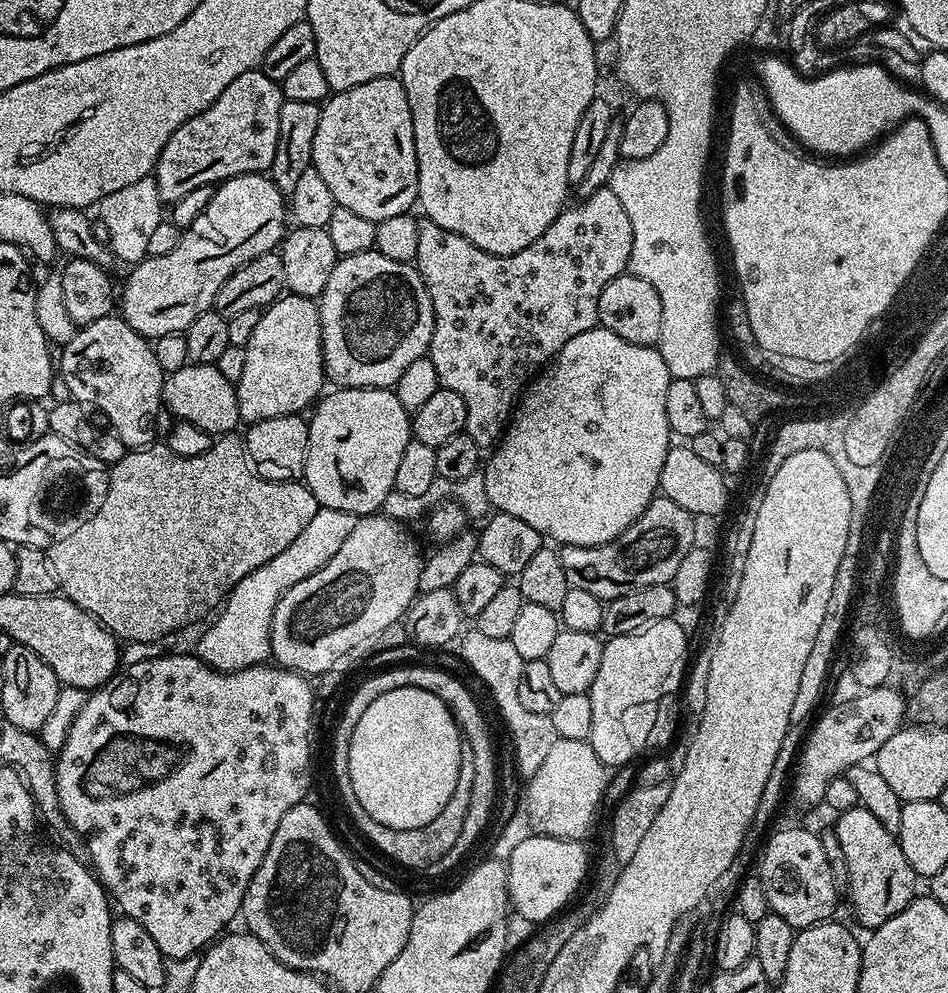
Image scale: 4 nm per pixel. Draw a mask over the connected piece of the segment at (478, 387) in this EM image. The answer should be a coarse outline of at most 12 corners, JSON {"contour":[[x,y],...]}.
{"contour":[[612,187],[495,256],[420,220],[426,355],[481,450],[625,275]]}

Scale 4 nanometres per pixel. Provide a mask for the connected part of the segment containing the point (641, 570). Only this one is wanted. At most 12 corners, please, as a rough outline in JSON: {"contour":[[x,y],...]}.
{"contour":[[660,494],[618,538],[559,554],[607,602],[672,581],[697,540]]}

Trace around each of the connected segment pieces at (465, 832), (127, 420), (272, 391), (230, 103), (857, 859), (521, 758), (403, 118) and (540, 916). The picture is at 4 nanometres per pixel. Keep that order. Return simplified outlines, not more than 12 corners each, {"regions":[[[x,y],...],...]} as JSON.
{"regions":[[[406,667],[405,687],[442,698],[473,751],[466,818],[431,865],[461,860],[490,820],[498,790],[486,718],[471,690],[440,668]],[[123,315],[83,325],[58,356],[67,395],[125,449],[149,447],[164,377]],[[320,309],[261,311],[236,383],[251,426],[303,413],[326,377]],[[262,70],[234,78],[170,134],[160,199],[267,173],[284,101]],[[870,810],[835,817],[852,912],[882,926],[917,895],[900,841]],[[475,628],[459,637],[467,666],[488,686],[534,775],[559,738],[551,716],[520,699],[524,659],[506,639]],[[374,78],[323,101],[312,167],[337,205],[412,212],[406,90]],[[533,834],[507,853],[508,902],[540,926],[590,872],[579,839]]]}

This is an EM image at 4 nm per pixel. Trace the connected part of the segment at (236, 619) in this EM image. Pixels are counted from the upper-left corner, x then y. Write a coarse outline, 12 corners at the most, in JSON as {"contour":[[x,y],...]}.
{"contour":[[320,507],[278,558],[246,574],[195,655],[237,672],[272,655],[290,586],[338,554],[357,517]]}

